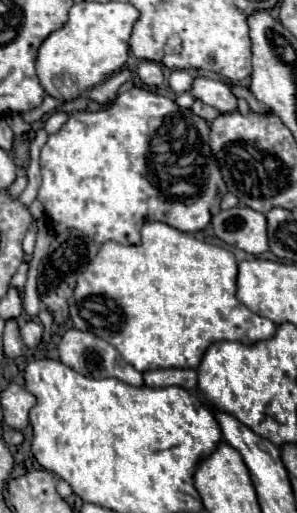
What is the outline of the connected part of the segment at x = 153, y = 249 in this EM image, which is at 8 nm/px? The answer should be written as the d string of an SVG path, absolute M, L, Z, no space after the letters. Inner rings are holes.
M147 222L143 226L143 236L141 236L141 244L137 246L125 246L125 244L117 244L117 242L105 242L99 252L89 260L89 266L79 274L77 278L77 286L73 290L73 298L69 298L69 318L73 322L75 328L79 330L87 330L97 334L99 338L103 338L105 342L109 342L113 348L117 348L117 352L121 354L121 358L125 362L129 362L135 370L145 372L145 370L159 370L159 368L169 368L169 366L181 366L181 368L197 368L201 362L203 352L207 350L207 346L211 342L217 340L239 340L245 344L257 342L257 340L265 340L271 338L275 334L275 324L255 312L251 312L247 306L243 306L237 298L235 298L235 278L237 278L237 260L235 256L219 246L213 246L209 242L200 240L192 234L185 234L165 222Z

